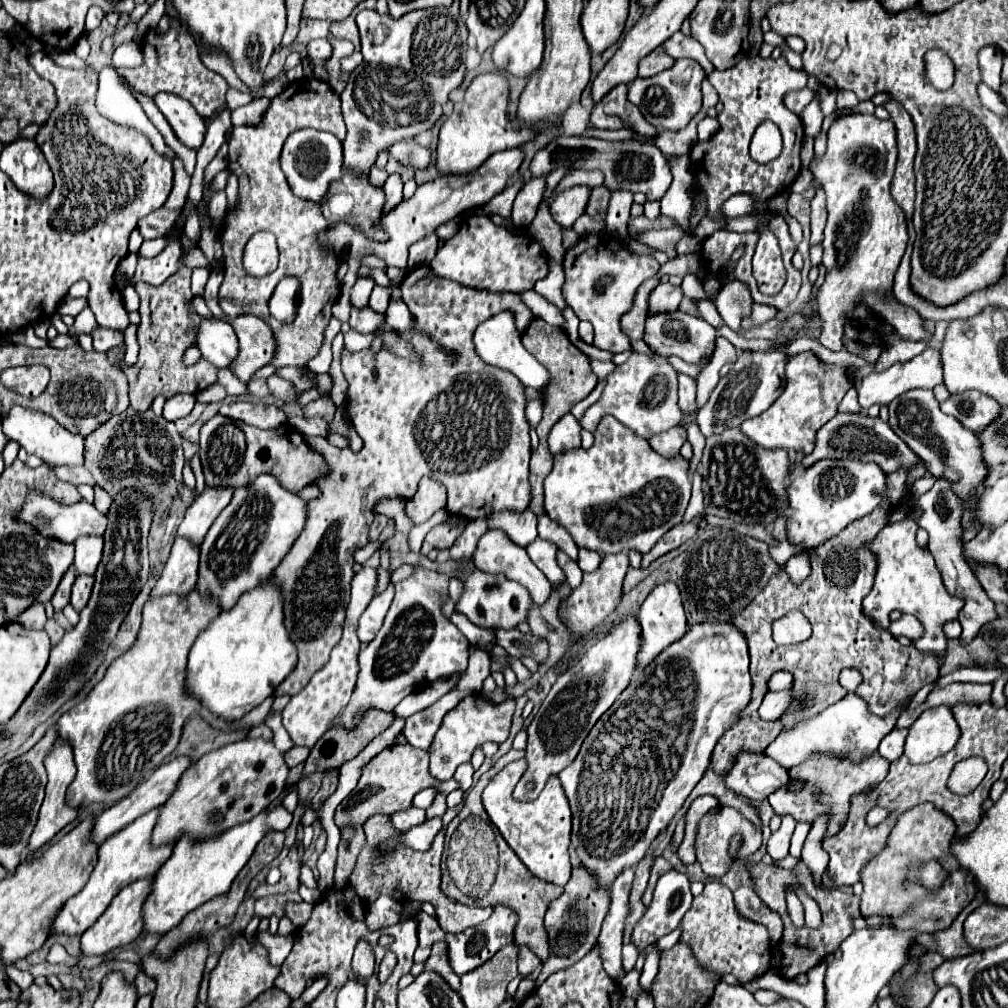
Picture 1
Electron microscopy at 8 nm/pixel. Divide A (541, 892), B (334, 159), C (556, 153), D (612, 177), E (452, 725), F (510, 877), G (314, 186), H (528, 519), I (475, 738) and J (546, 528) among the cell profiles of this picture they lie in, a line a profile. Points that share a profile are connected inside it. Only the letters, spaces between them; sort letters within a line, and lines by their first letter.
A F
B G
C D
E I
H
J

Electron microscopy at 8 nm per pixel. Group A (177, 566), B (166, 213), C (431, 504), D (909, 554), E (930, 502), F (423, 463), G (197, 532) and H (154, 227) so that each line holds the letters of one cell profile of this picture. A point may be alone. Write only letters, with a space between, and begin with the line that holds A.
A
B H
C
D
E
F
G

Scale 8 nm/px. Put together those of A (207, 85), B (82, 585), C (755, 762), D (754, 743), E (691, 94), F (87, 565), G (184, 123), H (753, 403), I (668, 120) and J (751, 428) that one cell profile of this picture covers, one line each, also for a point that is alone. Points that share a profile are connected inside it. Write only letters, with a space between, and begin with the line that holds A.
A
B
C
D
E I
F
G
H
J

